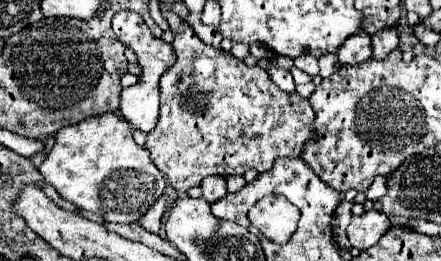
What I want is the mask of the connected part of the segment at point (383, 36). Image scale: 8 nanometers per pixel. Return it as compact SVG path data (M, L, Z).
M384 27L384 31L378 31L372 35L372 51L374 59L384 59L392 49L398 47L398 27Z

